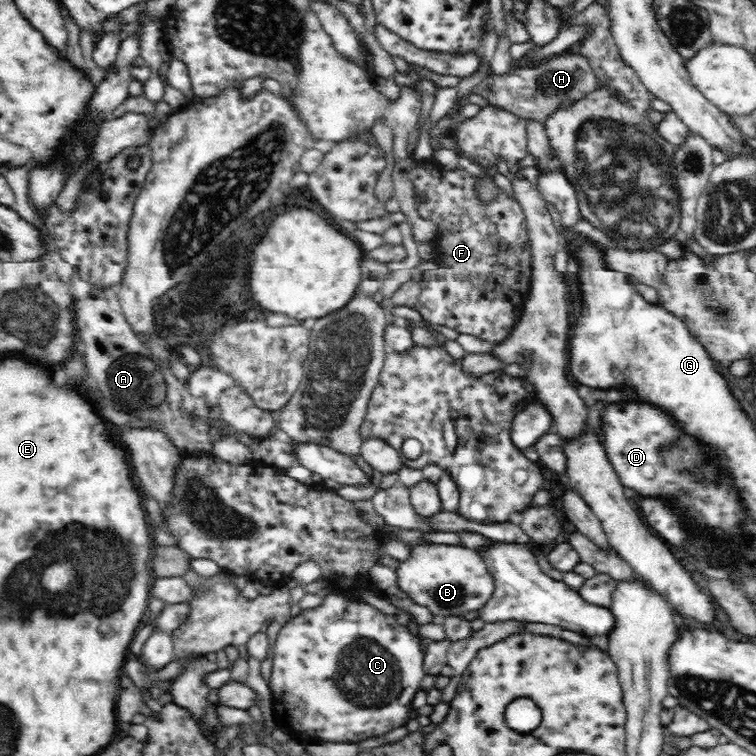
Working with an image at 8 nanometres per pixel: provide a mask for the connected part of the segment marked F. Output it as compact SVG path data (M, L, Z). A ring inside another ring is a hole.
M425 160L418 161L416 166L412 166L407 171L410 177L406 177L408 182L411 182L413 188L413 201L415 204L415 211L419 214L419 218L422 220L430 221L436 227L436 238L431 240L433 246L433 252L435 252L434 259L436 264L439 264L438 269L429 269L426 275L419 282L420 294L418 300L413 306L421 314L421 318L424 321L440 326L446 326L450 330L456 330L459 334L466 334L470 339L478 339L483 341L481 344L488 344L488 348L495 345L500 345L508 340L510 334L518 322L523 309L525 308L525 302L530 292L530 278L532 278L532 245L530 245L530 238L527 228L527 219L521 204L516 200L516 197L512 197L510 193L500 189L497 195L493 199L480 199L478 197L478 177L476 177L476 171L472 170L468 164L464 164L460 168L454 168L454 170L447 170L444 166L441 166L435 161Z

